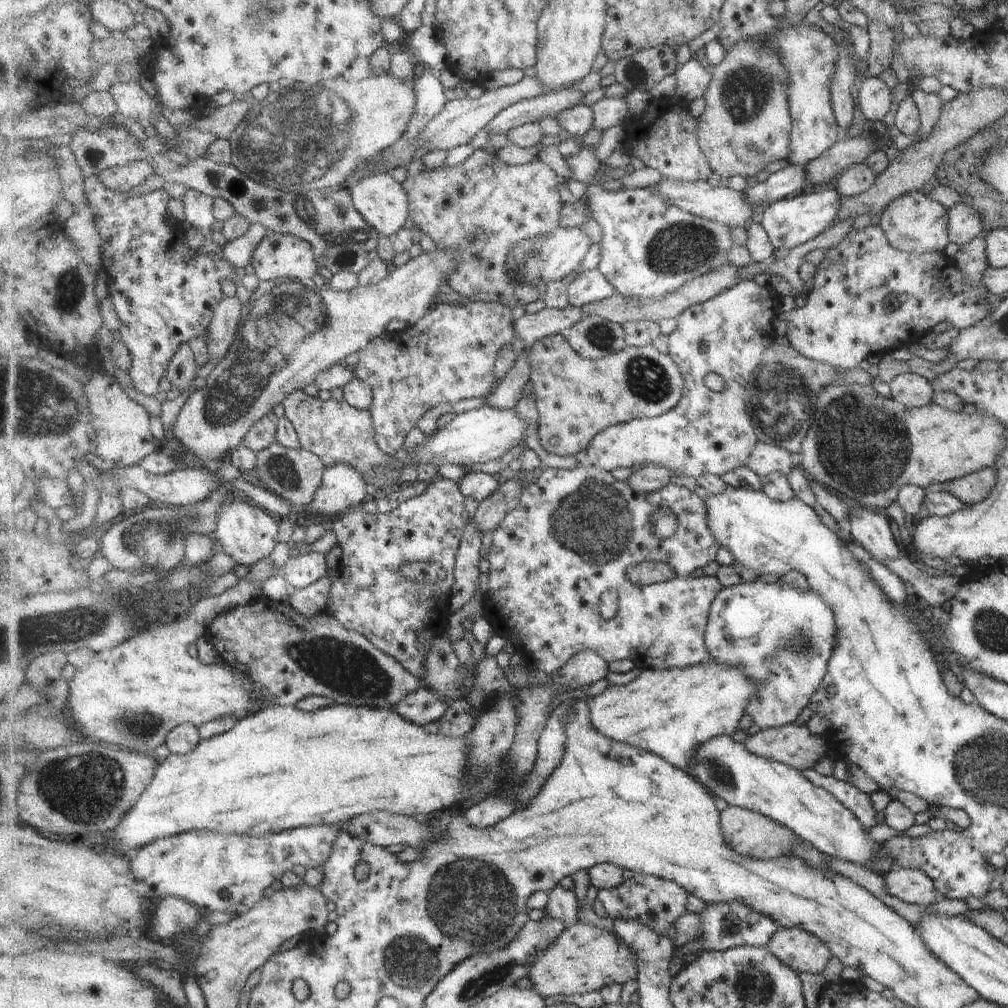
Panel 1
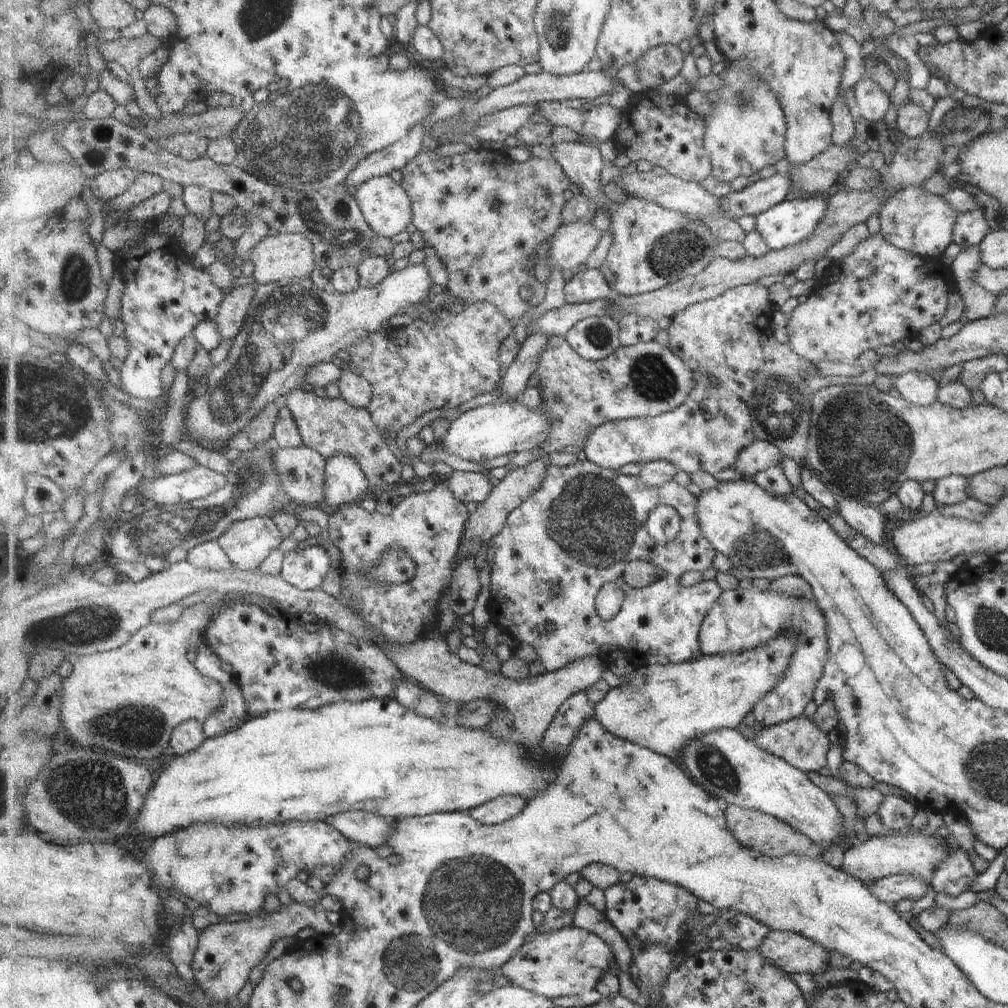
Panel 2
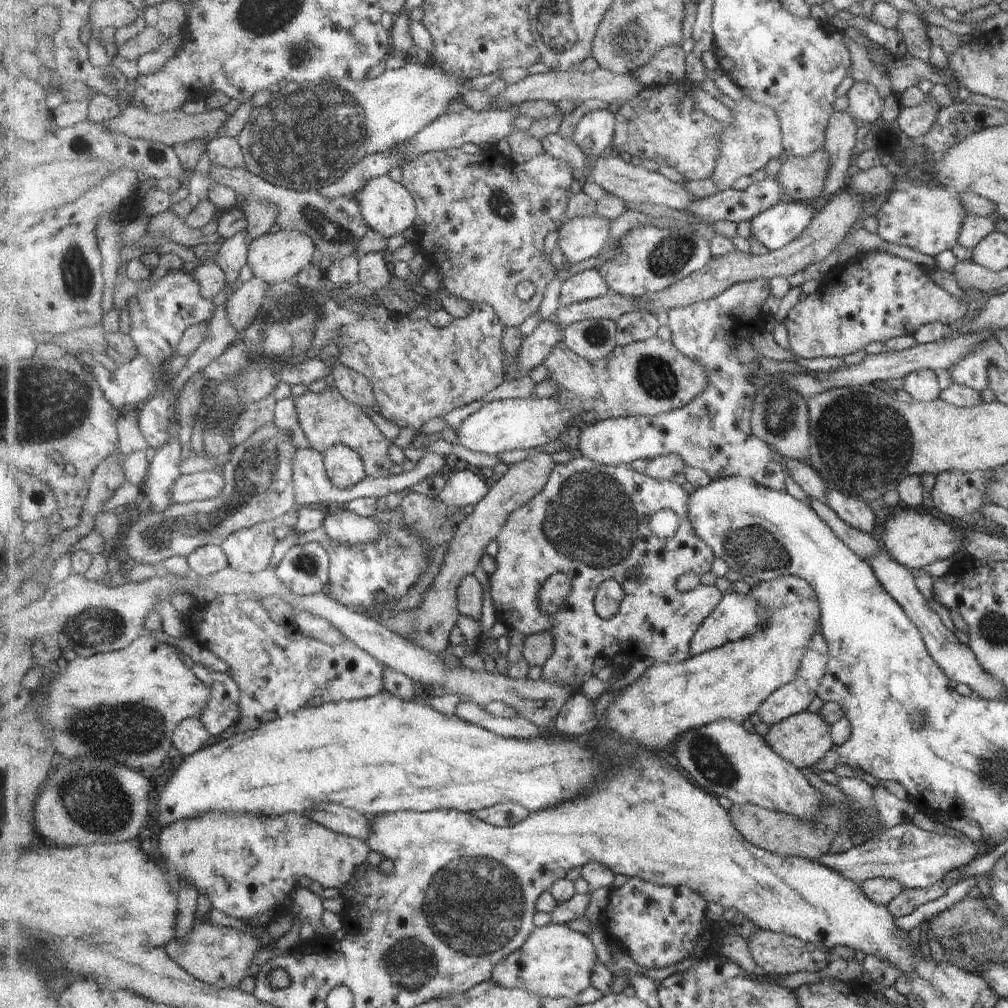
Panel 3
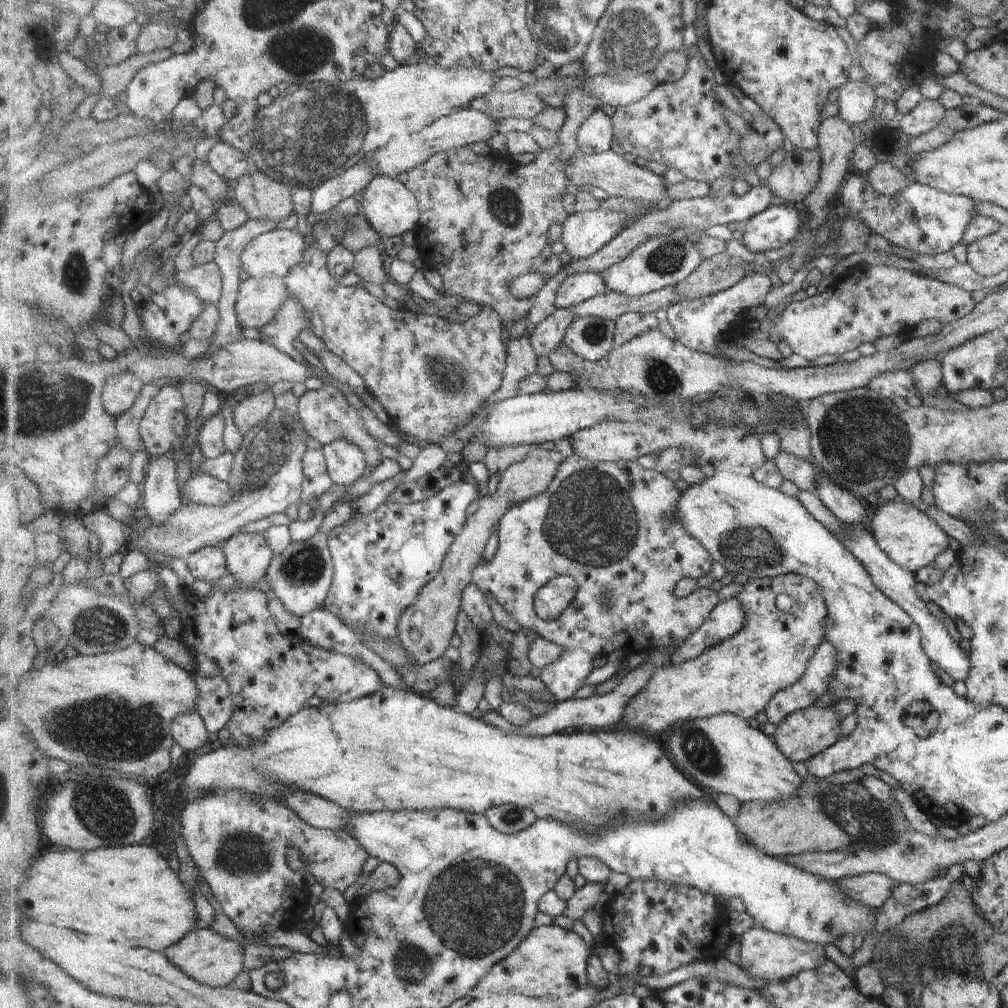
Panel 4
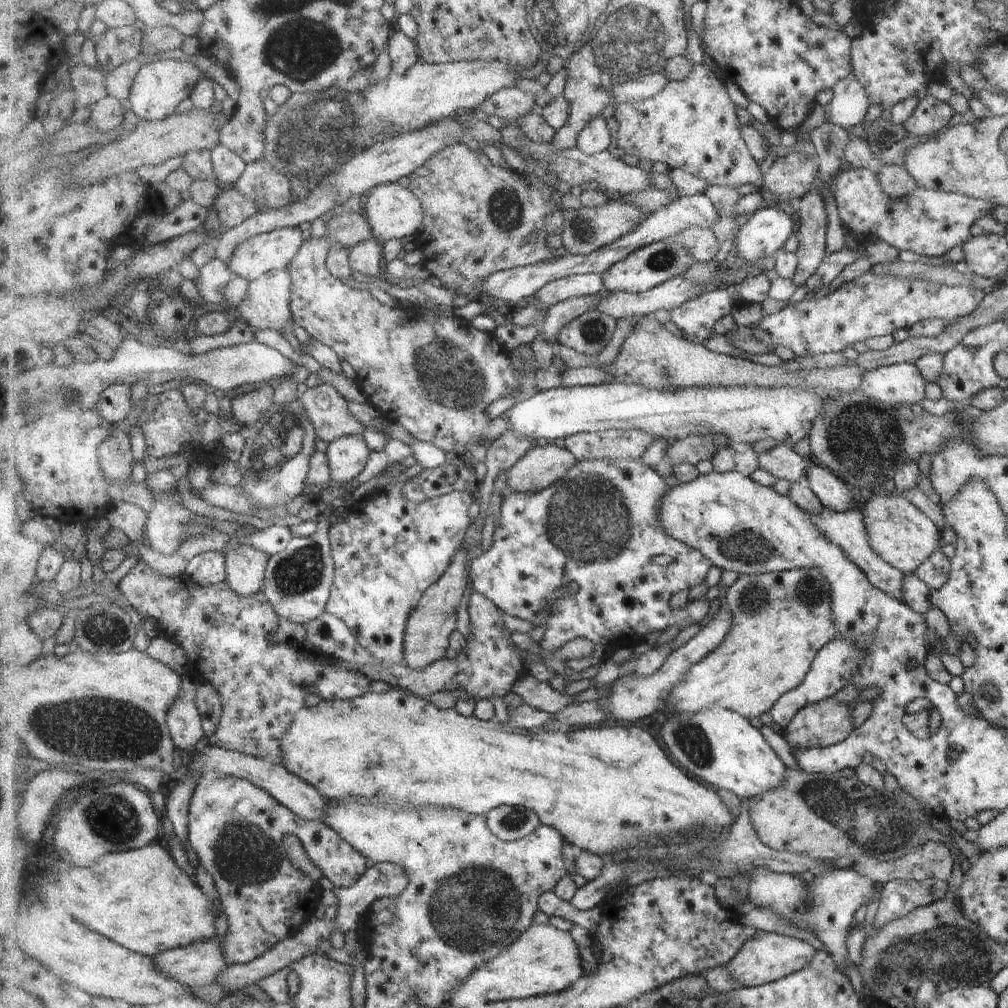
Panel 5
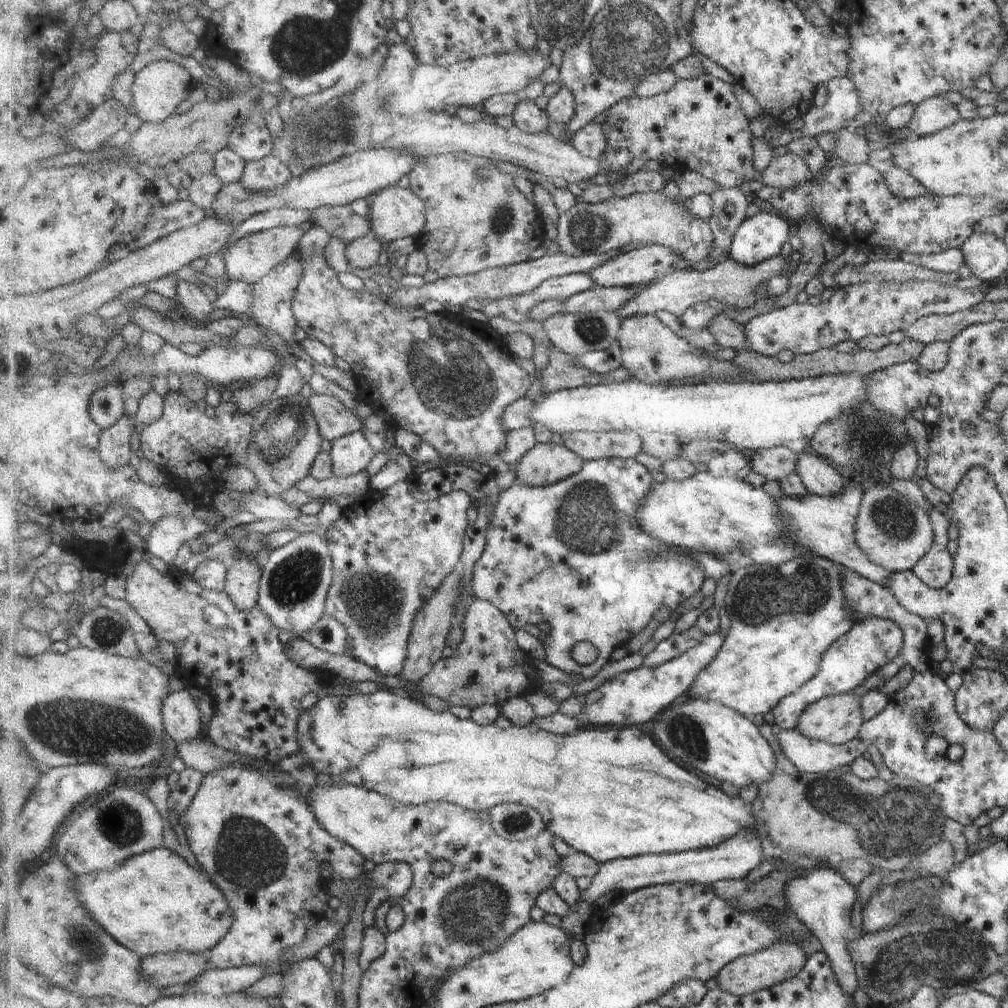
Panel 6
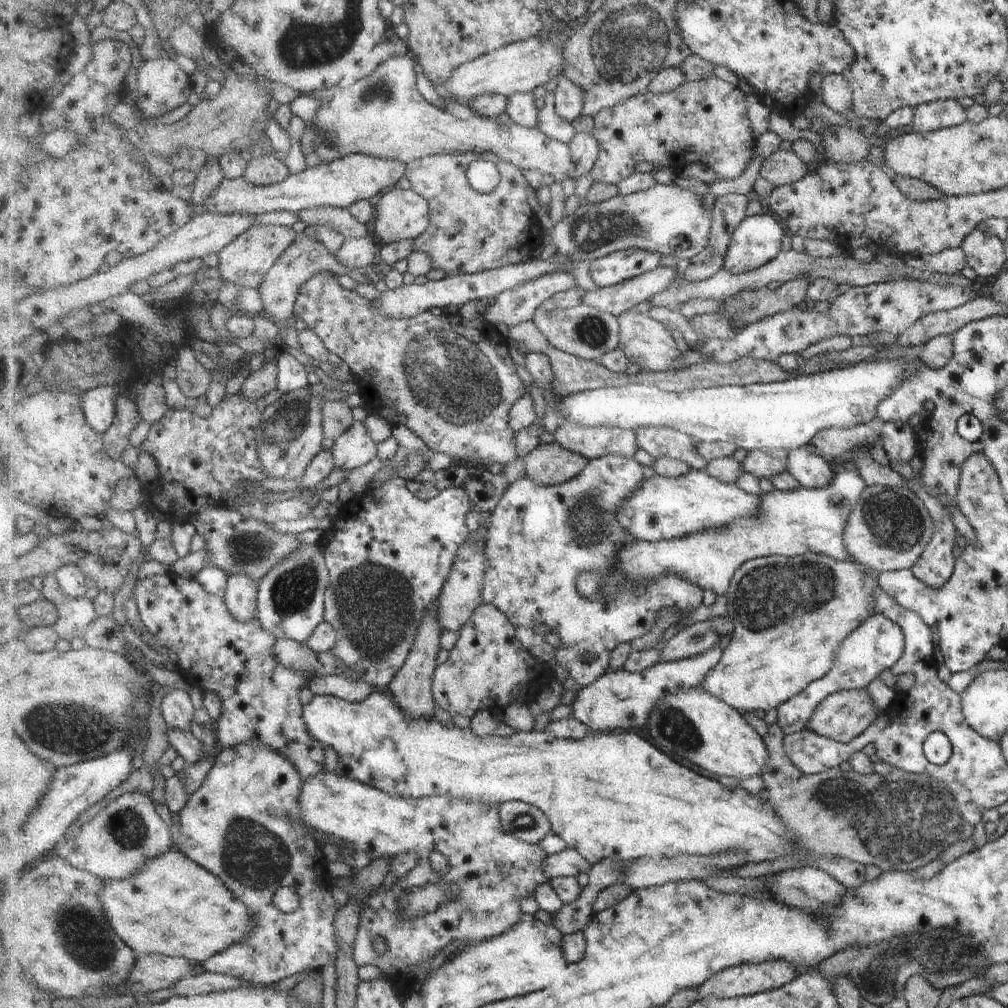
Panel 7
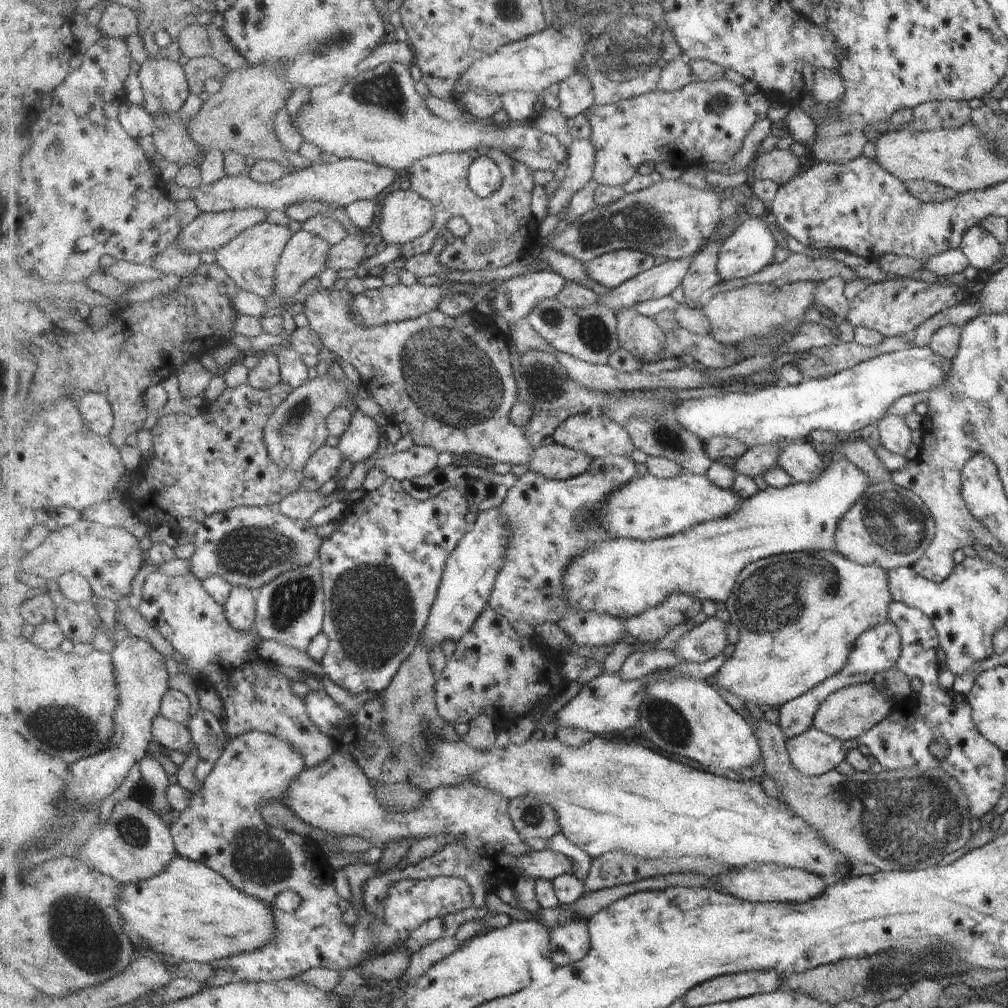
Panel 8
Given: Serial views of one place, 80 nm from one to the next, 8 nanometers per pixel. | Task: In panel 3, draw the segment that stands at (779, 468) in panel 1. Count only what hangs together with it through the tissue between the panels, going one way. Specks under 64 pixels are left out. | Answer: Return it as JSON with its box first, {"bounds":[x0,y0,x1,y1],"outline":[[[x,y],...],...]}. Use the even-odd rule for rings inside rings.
{"bounds":[726,435,771,478],"outline":[[[751,435],[729,457],[729,468],[726,473],[754,478],[758,470],[765,468],[771,462],[769,444]]]}

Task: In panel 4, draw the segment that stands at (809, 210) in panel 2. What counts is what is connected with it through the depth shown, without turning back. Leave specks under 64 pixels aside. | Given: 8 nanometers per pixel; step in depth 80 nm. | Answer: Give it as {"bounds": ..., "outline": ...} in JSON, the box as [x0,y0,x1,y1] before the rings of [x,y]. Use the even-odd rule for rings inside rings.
{"bounds":[741,201,801,254],"outline":[[[775,201],[767,210],[744,223],[741,243],[754,254],[773,248],[779,250],[797,236],[799,222],[801,218],[795,204]]]}

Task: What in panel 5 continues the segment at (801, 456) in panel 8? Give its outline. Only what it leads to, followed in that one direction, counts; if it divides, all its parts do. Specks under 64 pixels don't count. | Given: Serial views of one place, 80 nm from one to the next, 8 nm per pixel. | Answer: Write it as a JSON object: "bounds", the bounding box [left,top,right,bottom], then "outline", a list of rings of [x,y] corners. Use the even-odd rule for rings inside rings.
{"bounds":[803,458,856,511],"outline":[[[809,458],[804,472],[803,484],[811,490],[823,507],[842,511],[853,505],[856,493],[829,470]]]}

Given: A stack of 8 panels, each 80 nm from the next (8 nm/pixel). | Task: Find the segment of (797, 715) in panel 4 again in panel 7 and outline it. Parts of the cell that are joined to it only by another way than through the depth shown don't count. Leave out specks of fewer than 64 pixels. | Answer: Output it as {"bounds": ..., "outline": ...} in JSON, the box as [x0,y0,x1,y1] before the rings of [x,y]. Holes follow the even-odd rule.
{"bounds":[805,687,879,743],"outline":[[[866,687],[850,691],[839,691],[826,696],[812,712],[805,730],[818,734],[819,736],[848,743],[859,736],[879,714],[877,708],[871,703],[867,695]]]}

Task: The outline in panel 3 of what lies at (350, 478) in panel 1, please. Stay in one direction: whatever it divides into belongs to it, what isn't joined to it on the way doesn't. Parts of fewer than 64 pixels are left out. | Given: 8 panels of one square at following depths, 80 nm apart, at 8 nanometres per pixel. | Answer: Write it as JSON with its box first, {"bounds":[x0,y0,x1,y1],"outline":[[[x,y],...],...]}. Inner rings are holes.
{"bounds":[322,444,368,488],"outline":[[[346,444],[328,448],[322,455],[327,474],[337,488],[355,488],[368,475],[361,455]]]}

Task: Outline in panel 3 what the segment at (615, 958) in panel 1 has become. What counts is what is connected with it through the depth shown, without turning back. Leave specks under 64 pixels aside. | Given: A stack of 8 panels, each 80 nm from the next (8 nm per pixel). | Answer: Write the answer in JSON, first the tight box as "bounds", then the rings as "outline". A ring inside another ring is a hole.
{"bounds":[491,922,597,997],"outline":[[[551,922],[544,927],[536,927],[536,930],[529,935],[524,947],[501,962],[491,979],[501,987],[523,989],[540,997],[575,997],[580,991],[585,992],[589,986],[592,986],[592,972],[595,971],[597,961],[597,952],[589,936],[573,931],[564,924],[557,925]]]}

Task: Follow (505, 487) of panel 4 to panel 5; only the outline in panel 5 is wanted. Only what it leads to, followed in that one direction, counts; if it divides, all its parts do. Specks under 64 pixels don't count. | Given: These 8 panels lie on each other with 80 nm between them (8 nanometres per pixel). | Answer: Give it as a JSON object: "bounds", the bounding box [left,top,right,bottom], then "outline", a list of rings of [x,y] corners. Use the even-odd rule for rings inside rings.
{"bounds":[406,446,578,671],"outline":[[[533,446],[508,470],[507,488],[503,493],[506,495],[511,491],[532,493],[545,490],[563,478],[577,461],[578,458],[566,446]],[[463,548],[459,551],[445,574],[427,591],[420,600],[419,606],[409,617],[406,630],[406,660],[410,669],[423,671],[431,663],[444,659],[449,650],[451,634],[457,630],[457,610],[467,588],[467,554]]]}

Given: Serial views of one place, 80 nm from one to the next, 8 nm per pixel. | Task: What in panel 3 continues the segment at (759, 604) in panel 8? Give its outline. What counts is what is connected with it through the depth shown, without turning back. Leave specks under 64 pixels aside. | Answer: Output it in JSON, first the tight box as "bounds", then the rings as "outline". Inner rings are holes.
{"bounds":[605,575,820,752],"outline":[[[785,575],[770,581],[758,581],[749,590],[749,595],[755,597],[768,611],[763,631],[757,631],[756,635],[724,644],[703,654],[691,656],[680,663],[655,662],[616,697],[610,706],[605,726],[620,733],[629,743],[658,752],[662,748],[667,748],[671,742],[675,742],[675,738],[679,740],[679,736],[684,732],[715,723],[716,720],[733,719],[740,723],[745,722],[749,716],[758,712],[761,705],[776,690],[794,681],[801,658],[812,646],[812,636],[820,632],[820,605],[815,590],[801,577]]]}

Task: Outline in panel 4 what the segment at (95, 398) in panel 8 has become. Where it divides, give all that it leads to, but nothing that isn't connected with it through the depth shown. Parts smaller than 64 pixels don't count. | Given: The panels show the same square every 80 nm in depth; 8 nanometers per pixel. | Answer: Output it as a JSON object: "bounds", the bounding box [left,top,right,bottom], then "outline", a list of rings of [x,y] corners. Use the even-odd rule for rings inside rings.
{"bounds":[101,372,144,420],"outline":[[[130,372],[109,379],[105,384],[105,390],[101,392],[105,410],[117,420],[136,403],[144,386],[144,382]]]}

